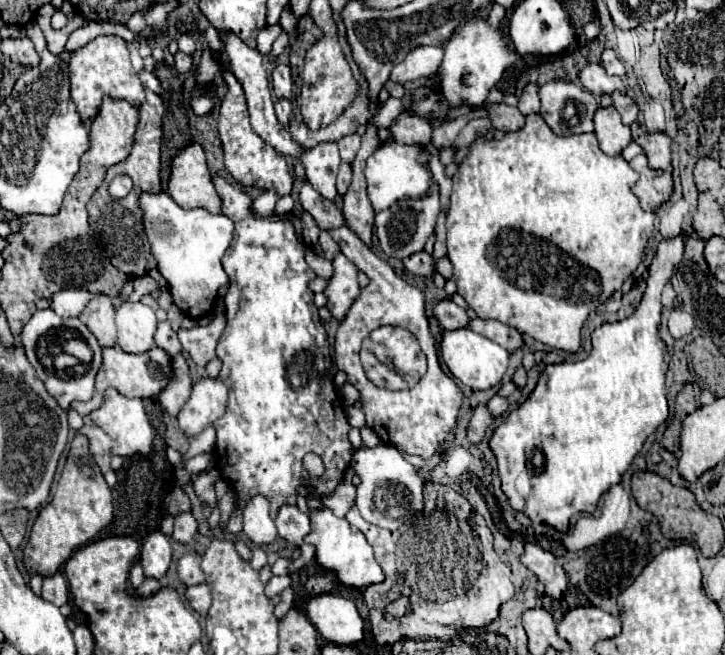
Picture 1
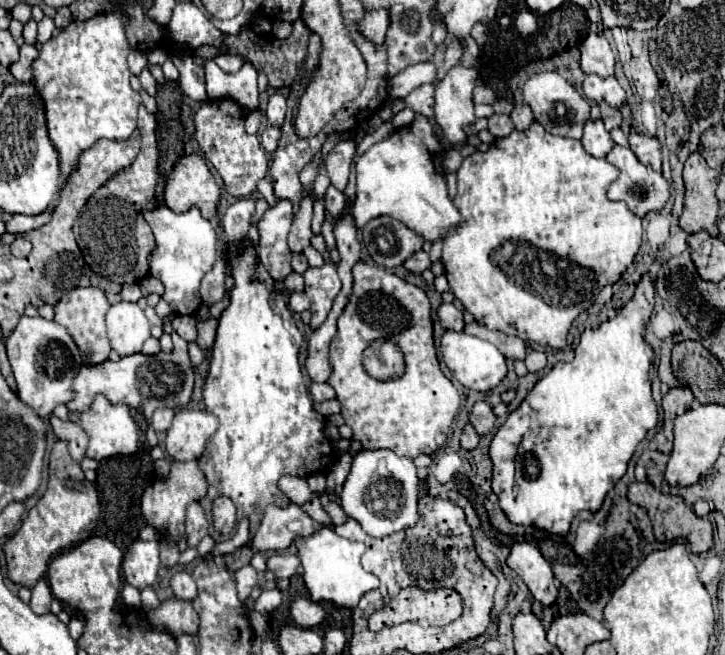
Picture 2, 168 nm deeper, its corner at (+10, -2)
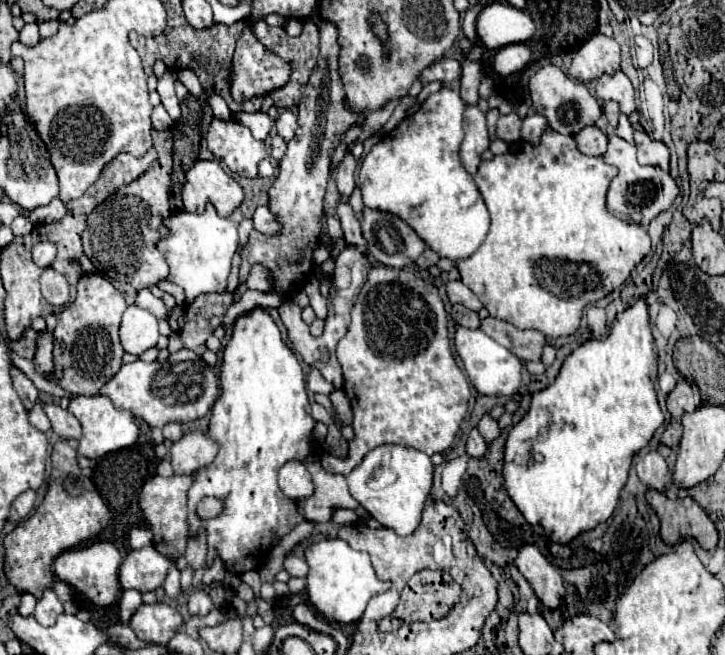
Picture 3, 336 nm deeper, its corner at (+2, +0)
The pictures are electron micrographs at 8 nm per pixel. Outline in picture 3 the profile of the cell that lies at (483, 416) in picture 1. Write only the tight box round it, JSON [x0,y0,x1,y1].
[467,428,487,458]

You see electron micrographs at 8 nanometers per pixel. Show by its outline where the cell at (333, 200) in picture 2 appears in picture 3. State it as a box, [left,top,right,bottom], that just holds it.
[337,204,365,250]

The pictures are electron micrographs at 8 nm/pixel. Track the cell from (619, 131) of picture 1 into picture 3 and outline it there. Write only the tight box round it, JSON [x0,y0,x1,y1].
[575,126,607,156]

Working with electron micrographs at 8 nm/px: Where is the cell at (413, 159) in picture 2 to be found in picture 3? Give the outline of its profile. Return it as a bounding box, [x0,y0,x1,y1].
[359,88,489,262]

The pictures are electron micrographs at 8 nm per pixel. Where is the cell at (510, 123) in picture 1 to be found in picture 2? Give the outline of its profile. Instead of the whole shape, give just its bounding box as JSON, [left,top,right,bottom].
[489,114,513,138]

